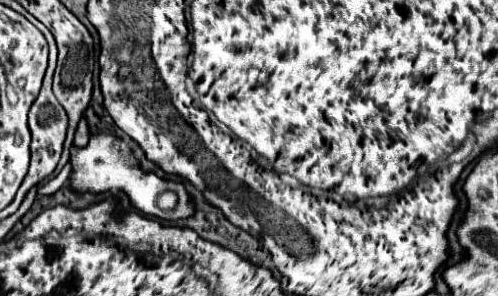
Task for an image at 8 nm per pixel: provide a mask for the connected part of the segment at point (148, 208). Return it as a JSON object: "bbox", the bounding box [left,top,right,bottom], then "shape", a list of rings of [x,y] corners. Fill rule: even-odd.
{"bbox":[70,133,194,219],"shape":[[[92,133],[90,135],[90,143],[84,149],[76,149],[72,147],[70,151],[70,163],[72,163],[72,175],[70,175],[70,185],[74,191],[84,193],[84,191],[94,191],[94,193],[102,193],[102,191],[124,191],[132,205],[144,213],[144,215],[154,215],[160,219],[184,219],[190,217],[194,213],[194,205],[190,203],[186,189],[182,183],[176,181],[164,181],[160,177],[156,177],[154,173],[144,173],[136,167],[136,159],[132,157],[132,151],[128,149],[126,143],[122,143],[120,139],[116,139],[110,133]],[[164,191],[174,191],[178,195],[178,205],[172,211],[162,211],[158,207],[158,195],[162,195]]]}

